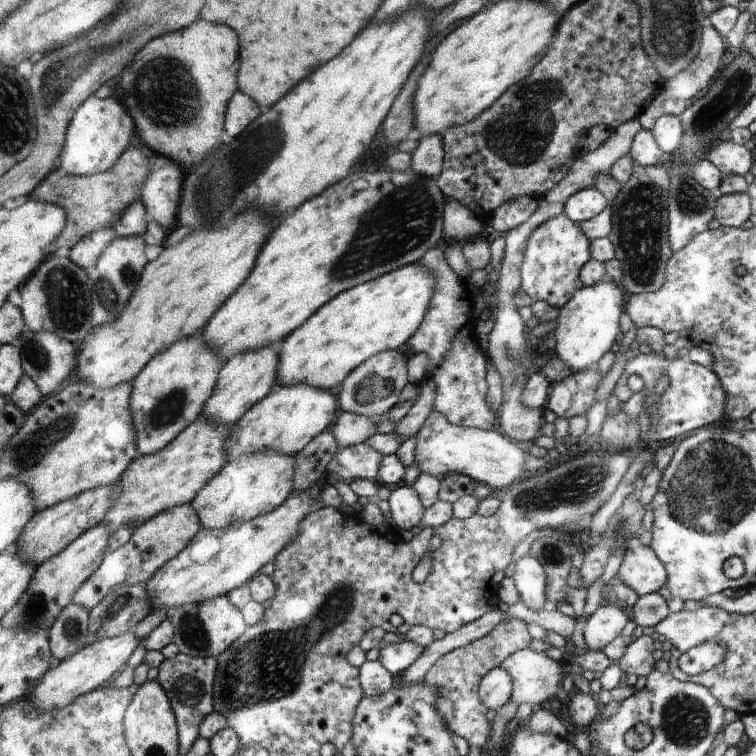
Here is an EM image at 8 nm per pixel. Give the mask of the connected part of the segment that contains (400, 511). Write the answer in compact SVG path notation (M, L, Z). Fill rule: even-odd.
M408 484L392 488L387 501L391 511L389 525L405 530L416 527L425 512L422 500L418 500L418 496L415 488Z

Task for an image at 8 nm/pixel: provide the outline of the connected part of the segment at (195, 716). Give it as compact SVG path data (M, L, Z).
M179 653L175 658L165 659L160 667L156 681L170 697L172 711L177 721L180 755L187 754L199 738L199 725L213 712L213 681L217 661L214 656L201 657Z

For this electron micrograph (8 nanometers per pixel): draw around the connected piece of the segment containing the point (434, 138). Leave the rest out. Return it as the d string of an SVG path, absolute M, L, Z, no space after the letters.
M442 134L424 135L410 154L410 168L417 174L436 180L443 173L442 156L446 156Z

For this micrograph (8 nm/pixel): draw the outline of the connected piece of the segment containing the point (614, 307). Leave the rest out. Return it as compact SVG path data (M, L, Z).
M608 277L604 283L597 286L584 286L559 310L558 326L553 330L554 352L572 373L583 372L584 368L596 364L606 352L610 351L618 332L621 332L618 328L618 318L622 315L622 304L624 294L620 290L620 285Z

